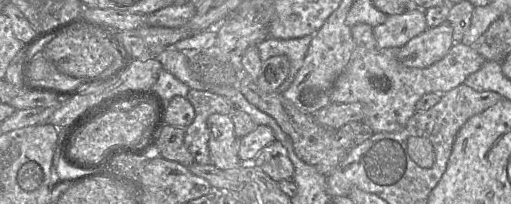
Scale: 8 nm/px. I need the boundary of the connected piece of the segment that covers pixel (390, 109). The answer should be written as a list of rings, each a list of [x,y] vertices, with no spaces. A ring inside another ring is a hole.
[[[366,23],[351,28],[354,41],[349,64],[336,79],[330,93],[331,103],[360,102],[363,120],[375,133],[397,132],[406,127],[416,113],[416,103],[429,93],[446,93],[464,84],[465,80],[478,71],[485,59],[471,46],[455,43],[438,62],[426,68],[403,66],[397,59],[398,49],[380,48],[373,34],[373,27]]]

